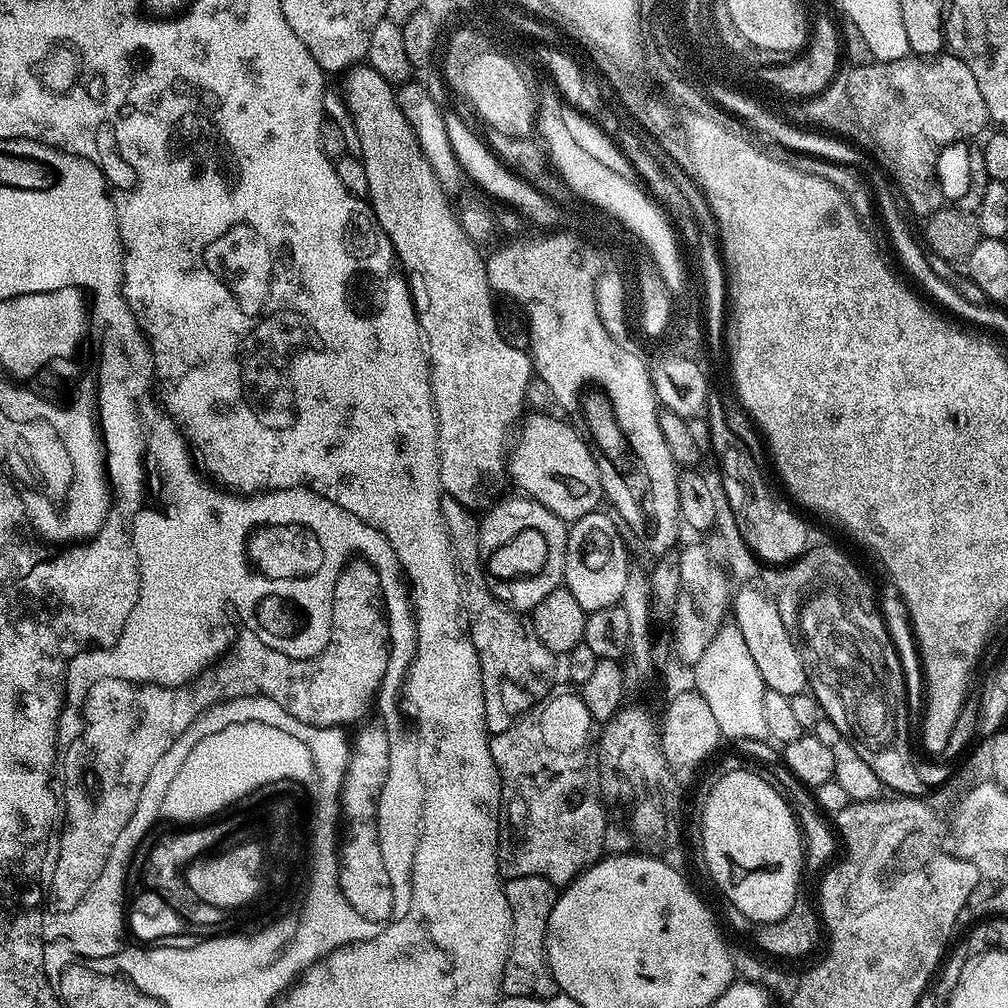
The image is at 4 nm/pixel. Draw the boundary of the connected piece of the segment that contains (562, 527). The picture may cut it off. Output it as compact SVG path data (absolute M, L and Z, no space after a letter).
M523 494L515 495L505 495L479 517L480 550L484 554L489 554L492 550L498 550L499 547L510 542L512 538L527 528L538 530L539 534L542 534L542 538L546 538L545 546L551 551L551 557L548 559L548 570L544 576L540 576L539 580L527 584L515 584L514 581L511 581L510 586L506 586L502 591L505 597L509 596L507 599L517 613L528 614L548 594L554 594L554 590L558 590L564 583L569 525L562 518L558 518L558 514L546 510L546 506L542 506L538 501L531 500L529 496Z

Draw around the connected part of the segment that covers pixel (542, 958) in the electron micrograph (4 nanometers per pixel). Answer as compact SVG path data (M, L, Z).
M514 876L505 879L502 891L512 911L512 945L504 967L504 996L545 1000L557 995L556 979L548 965L548 919L558 895L557 885L545 876Z

